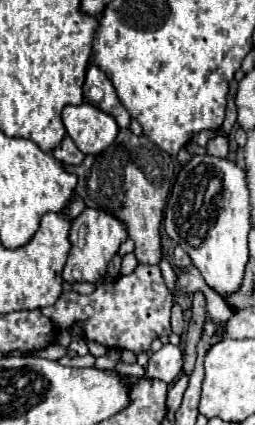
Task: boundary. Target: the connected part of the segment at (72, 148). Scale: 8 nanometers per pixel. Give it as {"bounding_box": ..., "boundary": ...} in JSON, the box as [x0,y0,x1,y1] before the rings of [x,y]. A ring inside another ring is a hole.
{"bounding_box":[52,135,84,165],"boundary":[[[66,135],[62,143],[52,151],[52,155],[62,163],[62,165],[80,165],[84,159],[84,153],[74,145],[74,141]]]}

